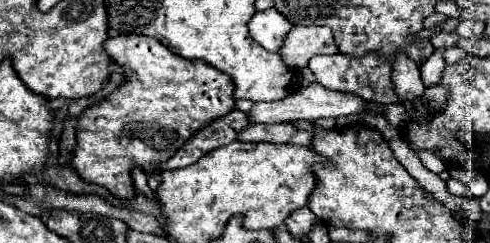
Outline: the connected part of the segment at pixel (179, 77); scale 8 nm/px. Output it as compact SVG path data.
M145 35L107 39L105 53L123 69L125 81L77 117L77 145L71 167L83 181L97 183L119 199L131 199L135 195L131 167L139 165L145 171L155 171L197 129L227 115L235 105L233 81L205 61L187 61L173 55L165 45Z

